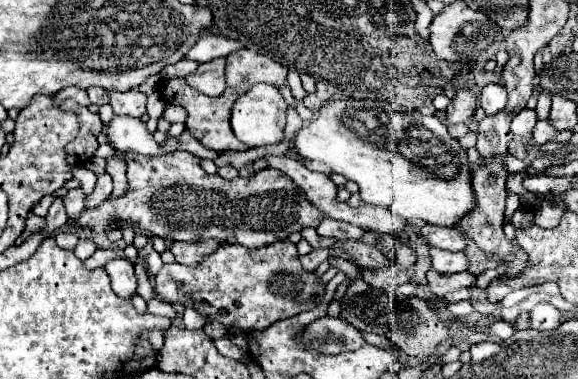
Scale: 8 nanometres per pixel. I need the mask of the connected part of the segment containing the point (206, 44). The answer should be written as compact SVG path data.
M203 35L195 47L189 49L187 59L205 63L205 61L213 61L217 57L227 57L235 51L243 49L243 43L233 41L233 39L225 39L225 37L217 37L217 35Z

